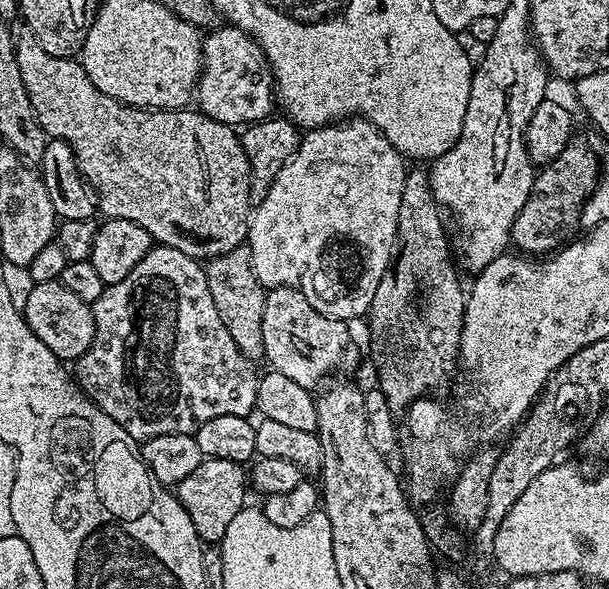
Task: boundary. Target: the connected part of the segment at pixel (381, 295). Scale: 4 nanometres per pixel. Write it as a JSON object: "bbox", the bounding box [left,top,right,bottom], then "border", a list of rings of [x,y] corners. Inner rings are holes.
{"bbox":[367,171,466,414],"border":[[[410,171],[405,177],[403,202],[399,202],[393,260],[367,313],[370,330],[389,351],[381,360],[379,387],[394,414],[404,413],[416,400],[436,393],[433,391],[440,384],[448,385],[459,364],[466,293],[463,288],[461,292],[449,265],[449,240],[441,216],[429,189],[428,171]]]}

